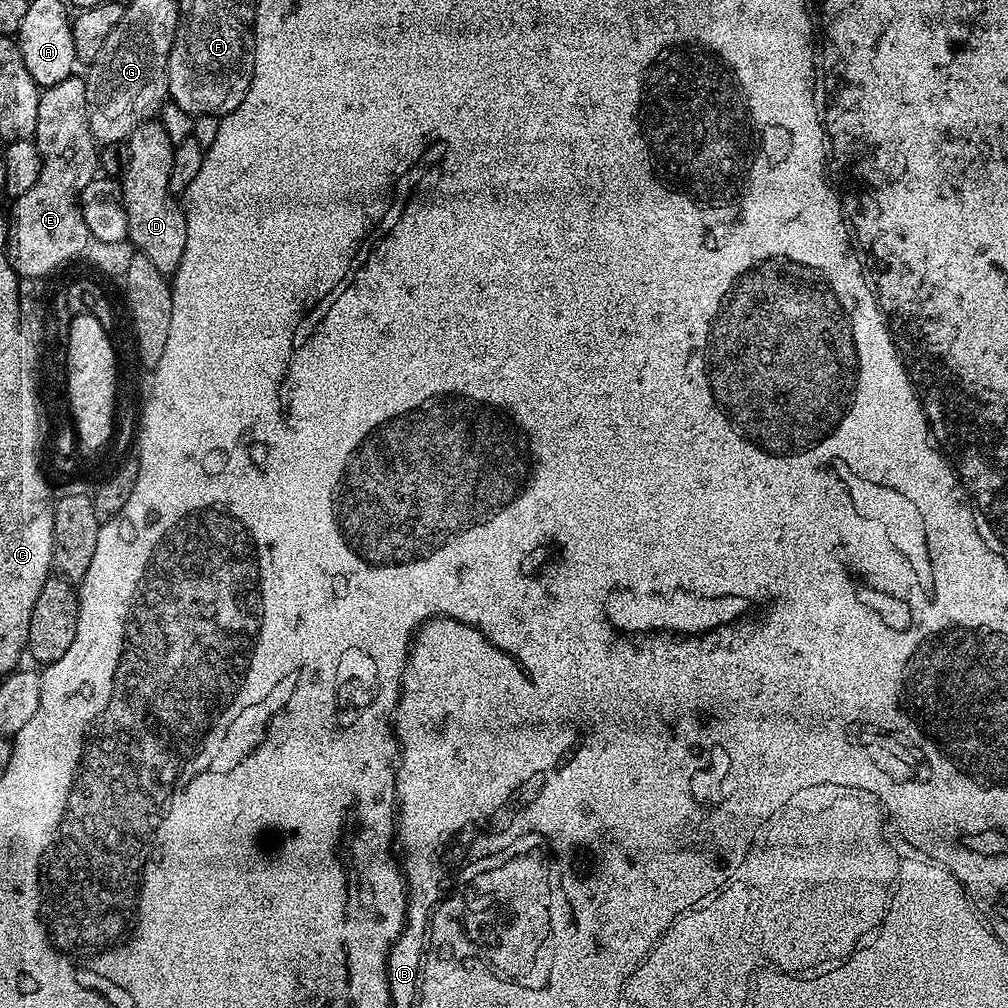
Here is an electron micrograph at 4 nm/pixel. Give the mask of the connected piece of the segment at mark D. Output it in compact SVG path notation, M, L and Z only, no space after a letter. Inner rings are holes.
M155 119L144 121L133 130L126 143L130 150L130 166L126 166L126 174L122 177L124 190L124 209L128 219L128 240L136 247L135 251L144 256L158 270L165 274L175 273L186 246L186 218L181 201L171 190L170 174L174 140L168 137L163 123Z

